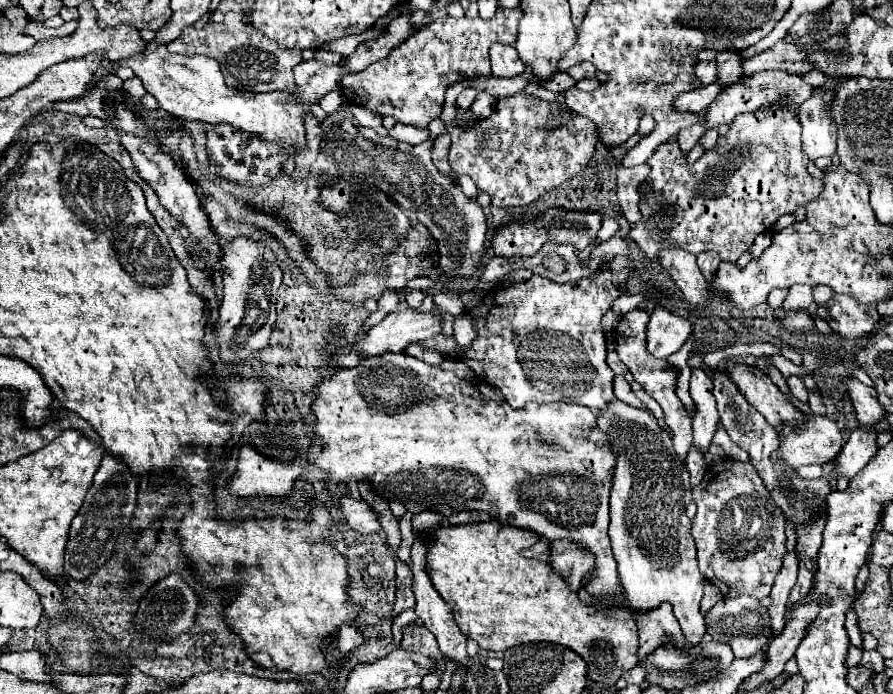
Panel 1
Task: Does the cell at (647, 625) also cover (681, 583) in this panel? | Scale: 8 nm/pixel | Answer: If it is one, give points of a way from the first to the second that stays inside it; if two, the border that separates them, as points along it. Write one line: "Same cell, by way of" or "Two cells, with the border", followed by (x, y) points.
Two cells, with the border (633, 613), (647, 614), (649, 611), (659, 608), (662, 604), (671, 604), (672, 612), (676, 620), (678, 620), (684, 635), (682, 646)

